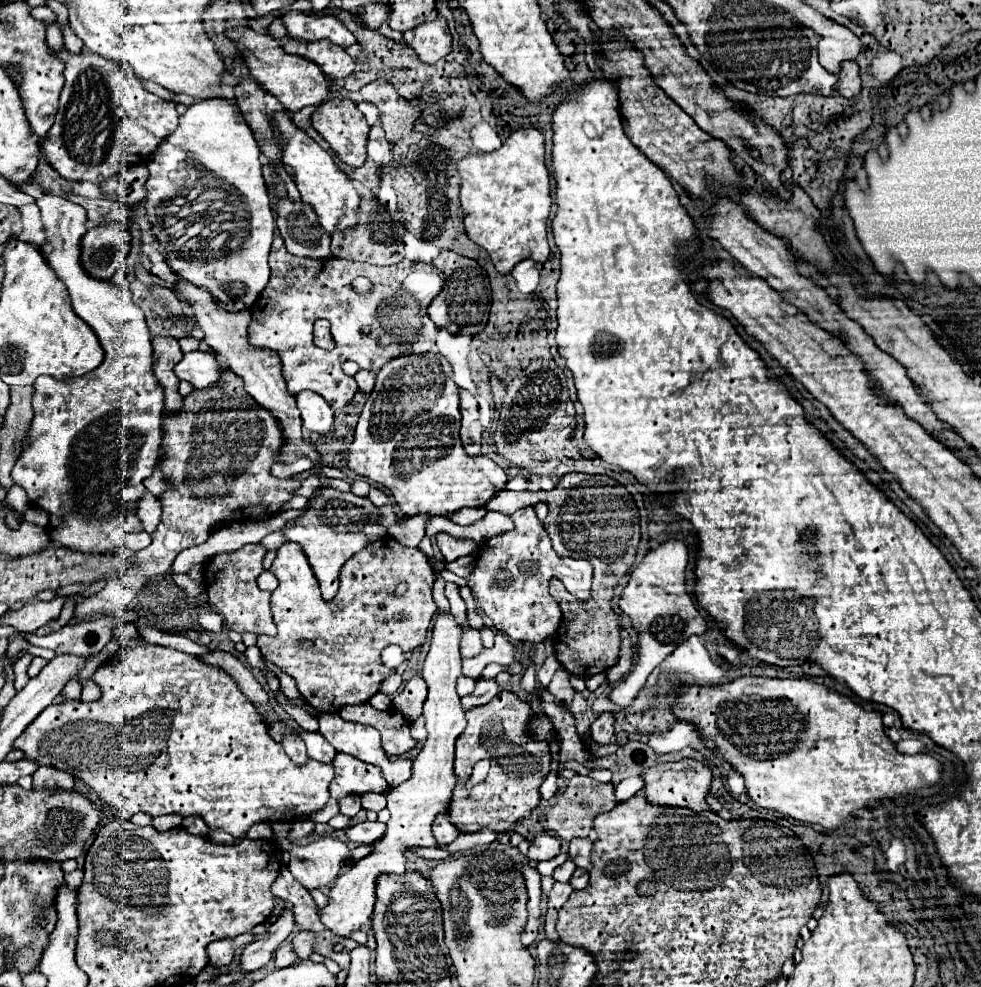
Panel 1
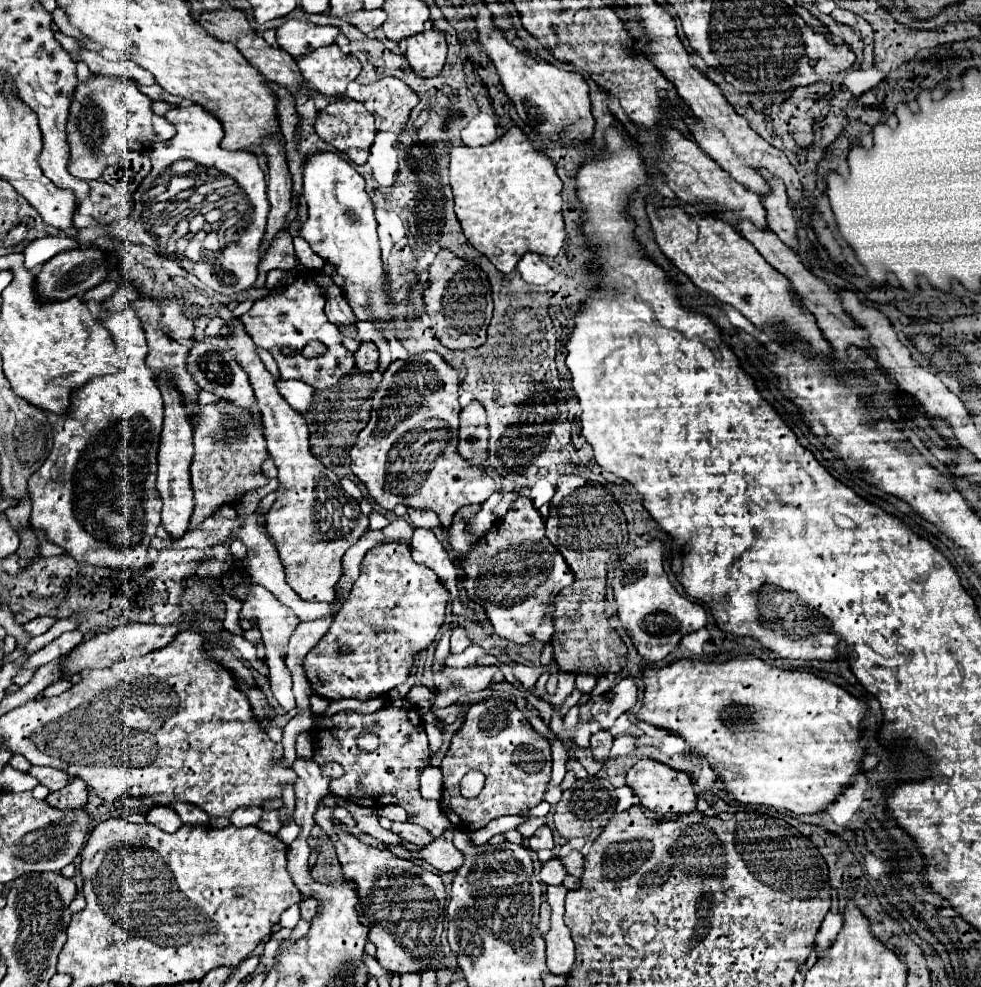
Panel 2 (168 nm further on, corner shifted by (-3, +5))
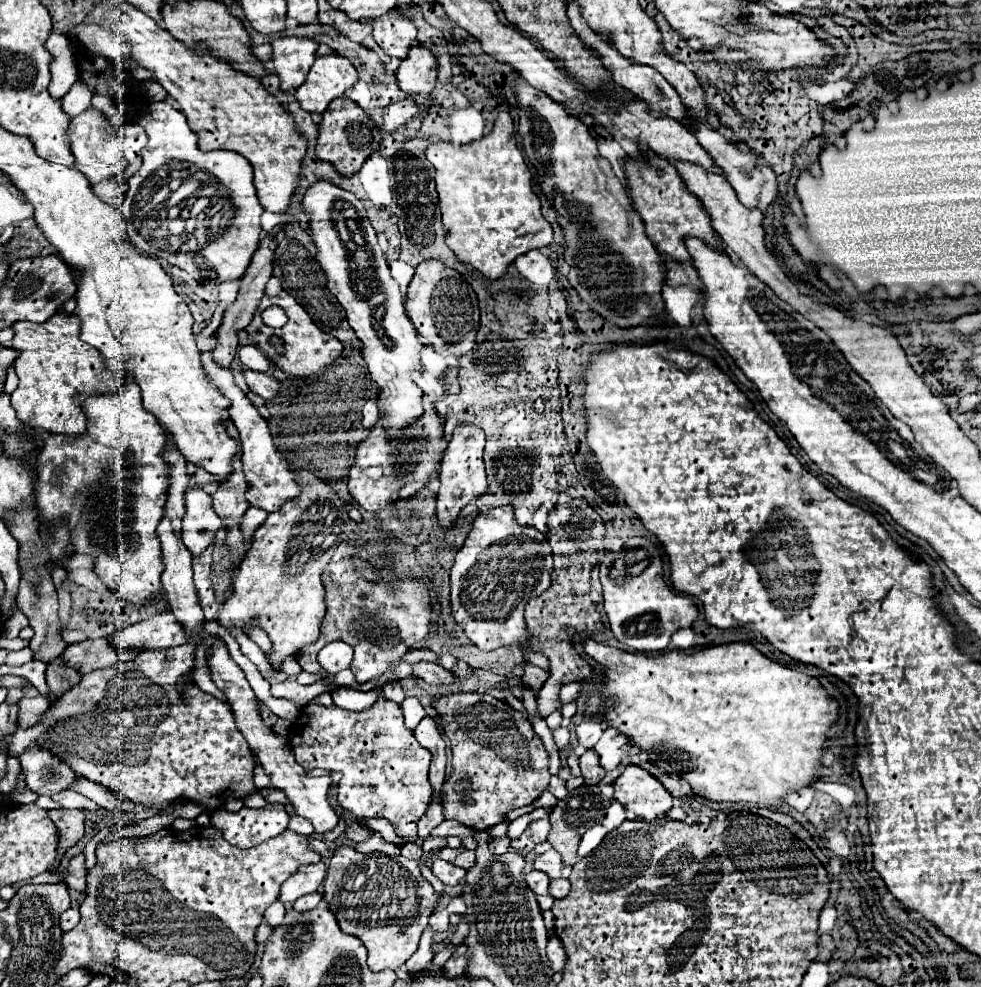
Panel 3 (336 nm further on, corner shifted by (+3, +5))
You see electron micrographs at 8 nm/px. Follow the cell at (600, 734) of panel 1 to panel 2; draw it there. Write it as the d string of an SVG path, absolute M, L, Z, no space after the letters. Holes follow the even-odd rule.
M598 731L592 735L590 749L592 749L592 755L598 763L604 763L608 759L610 747L612 747L612 735L608 731Z

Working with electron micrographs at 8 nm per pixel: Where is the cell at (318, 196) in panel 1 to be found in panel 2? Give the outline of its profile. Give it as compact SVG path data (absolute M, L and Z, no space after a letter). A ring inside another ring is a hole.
M318 153L304 165L302 197L308 205L308 219L304 221L300 235L310 243L318 257L336 267L336 273L344 279L342 293L356 319L372 321L376 329L384 333L382 323L394 321L396 315L392 313L394 301L390 297L388 273L380 259L374 205L364 191L364 179L338 153Z

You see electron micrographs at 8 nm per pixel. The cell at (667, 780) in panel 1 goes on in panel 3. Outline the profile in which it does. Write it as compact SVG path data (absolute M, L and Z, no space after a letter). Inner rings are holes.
M628 765L614 783L614 799L644 821L654 821L672 809L674 797L666 787L638 765Z

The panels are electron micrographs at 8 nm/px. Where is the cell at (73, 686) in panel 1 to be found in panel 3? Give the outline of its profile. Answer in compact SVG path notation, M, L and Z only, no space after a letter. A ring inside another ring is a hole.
M38 695L38 697L32 697L32 699L28 699L28 697L22 699L22 701L20 701L18 723L20 723L22 727L36 725L48 707L50 707L50 701L46 699L46 695Z

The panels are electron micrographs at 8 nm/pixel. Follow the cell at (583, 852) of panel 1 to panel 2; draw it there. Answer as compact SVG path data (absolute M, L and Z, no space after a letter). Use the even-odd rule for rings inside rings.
M570 851L568 855L558 857L558 859L566 867L568 875L574 875L574 877L580 877L582 875L582 871L584 871L584 857L578 851Z

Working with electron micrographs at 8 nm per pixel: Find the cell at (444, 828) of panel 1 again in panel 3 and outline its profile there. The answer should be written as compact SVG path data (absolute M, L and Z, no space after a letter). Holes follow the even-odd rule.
M440 849L430 851L430 855L432 855L432 873L434 873L442 883L446 883L446 885L456 885L456 883L460 883L460 881L464 879L464 875L466 875L466 869L456 867L456 865L450 863L450 861L442 861L442 859L438 857L438 851L440 851Z

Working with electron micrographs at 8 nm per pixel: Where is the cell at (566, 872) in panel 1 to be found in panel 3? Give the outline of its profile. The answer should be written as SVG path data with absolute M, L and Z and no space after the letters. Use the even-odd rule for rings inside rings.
M532 869L532 871L526 873L526 883L528 883L528 887L530 887L536 895L544 895L544 893L548 893L550 879L548 879L548 875L544 875L544 871Z

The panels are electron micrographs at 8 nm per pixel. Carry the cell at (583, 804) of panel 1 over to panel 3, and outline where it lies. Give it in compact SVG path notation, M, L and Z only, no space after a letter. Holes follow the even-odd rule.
M578 787L574 791L570 791L564 799L560 799L556 803L556 807L550 813L552 829L550 829L548 841L562 855L564 865L574 865L578 861L576 849L578 849L580 839L582 839L582 833L586 833L590 827L598 825L604 819L604 815L606 815L606 803L604 803L602 795L600 793L592 793L590 789L584 789L584 787Z

